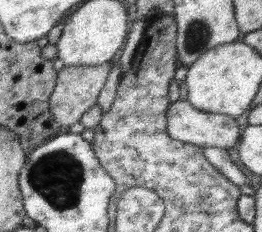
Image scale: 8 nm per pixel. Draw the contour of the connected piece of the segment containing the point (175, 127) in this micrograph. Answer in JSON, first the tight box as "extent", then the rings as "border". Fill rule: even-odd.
{"extent":[168,100,242,148],"border":[[[177,100],[168,107],[168,134],[178,141],[204,147],[226,148],[233,147],[241,139],[242,130],[238,128],[236,118],[221,113],[210,113],[198,109],[188,100]]]}

